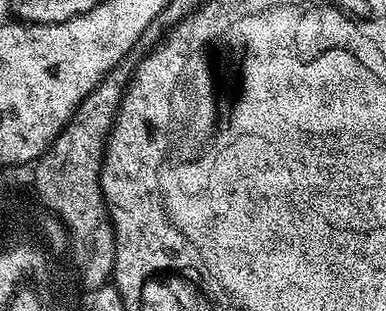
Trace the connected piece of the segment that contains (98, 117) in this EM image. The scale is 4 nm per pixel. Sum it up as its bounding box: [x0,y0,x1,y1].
[34,16,171,287]

